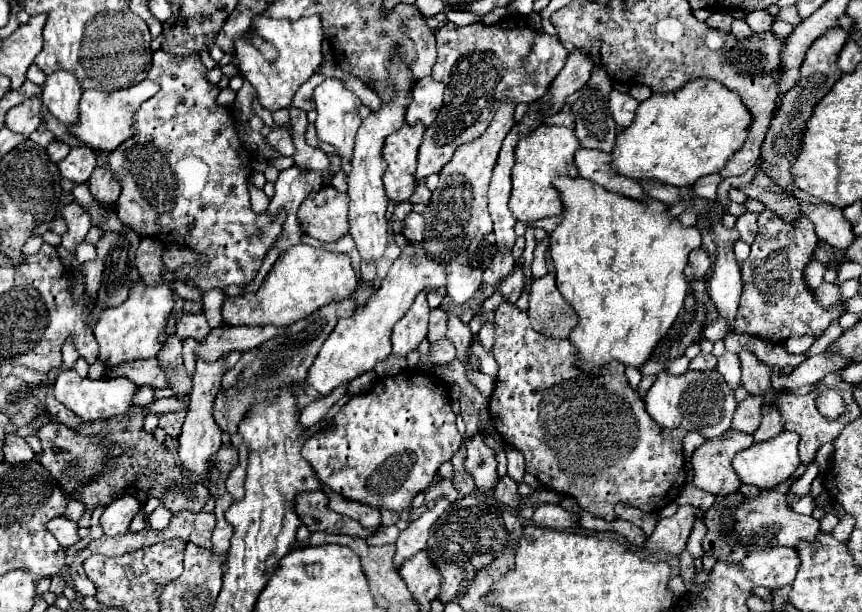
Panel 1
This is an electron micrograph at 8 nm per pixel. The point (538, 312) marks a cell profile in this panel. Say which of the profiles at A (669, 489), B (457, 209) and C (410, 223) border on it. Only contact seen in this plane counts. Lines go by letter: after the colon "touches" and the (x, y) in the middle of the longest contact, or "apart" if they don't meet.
A: touches (540, 331)
B: apart
C: apart

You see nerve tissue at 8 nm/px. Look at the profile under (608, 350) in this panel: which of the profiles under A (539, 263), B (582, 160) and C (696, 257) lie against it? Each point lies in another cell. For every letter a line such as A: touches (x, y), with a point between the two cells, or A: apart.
A: touches (548, 244)
B: touches (613, 191)
C: touches (686, 263)

